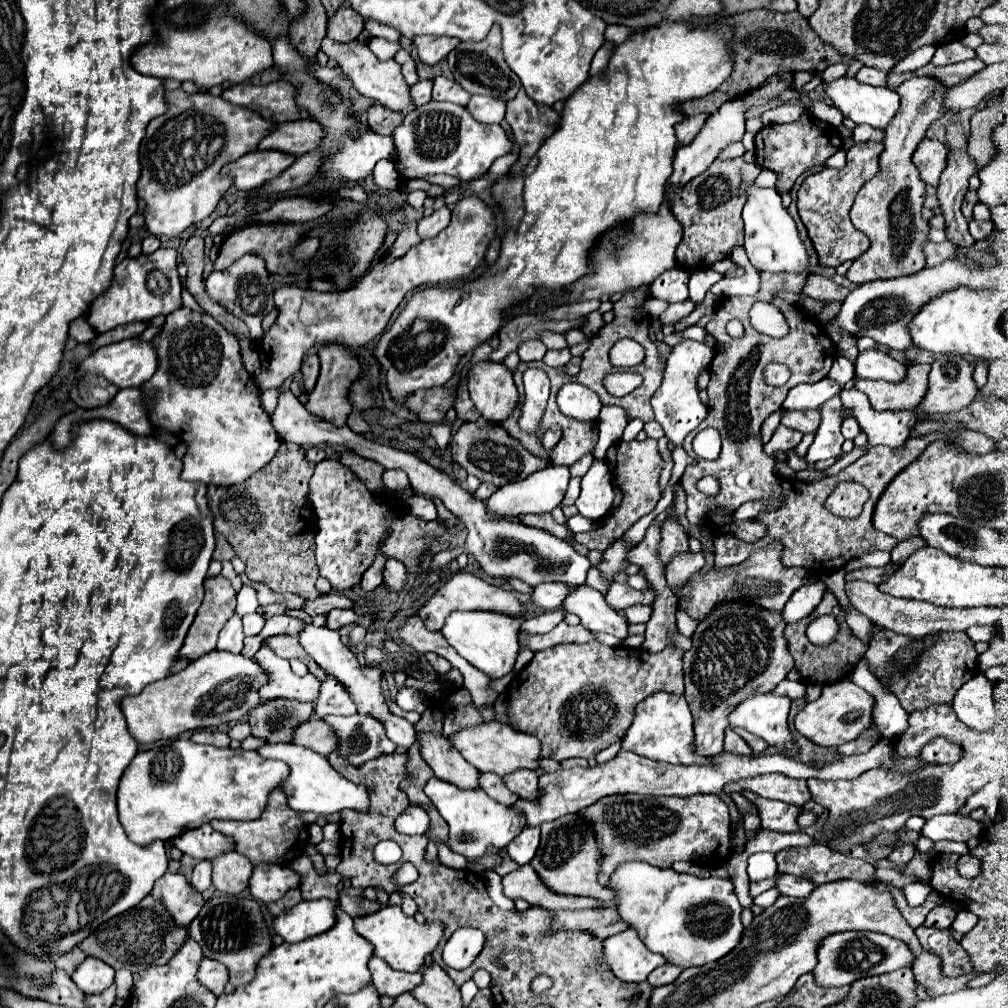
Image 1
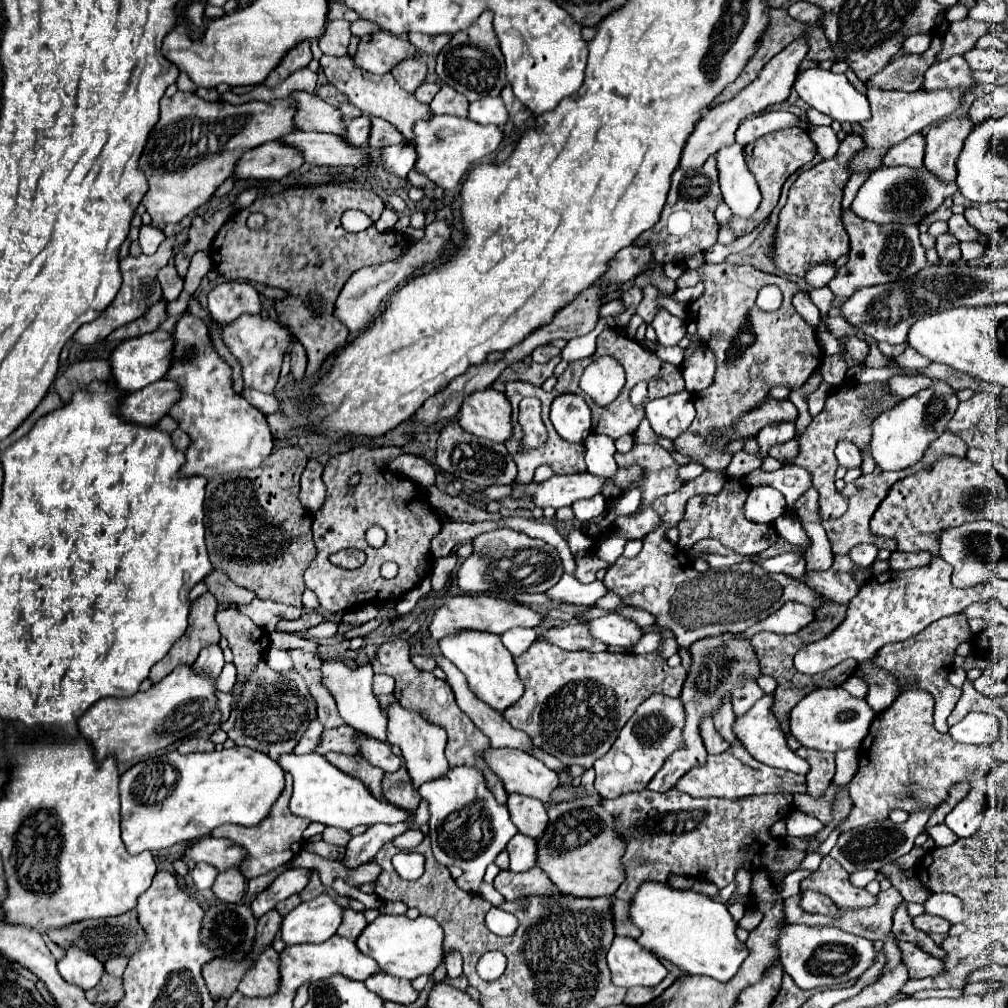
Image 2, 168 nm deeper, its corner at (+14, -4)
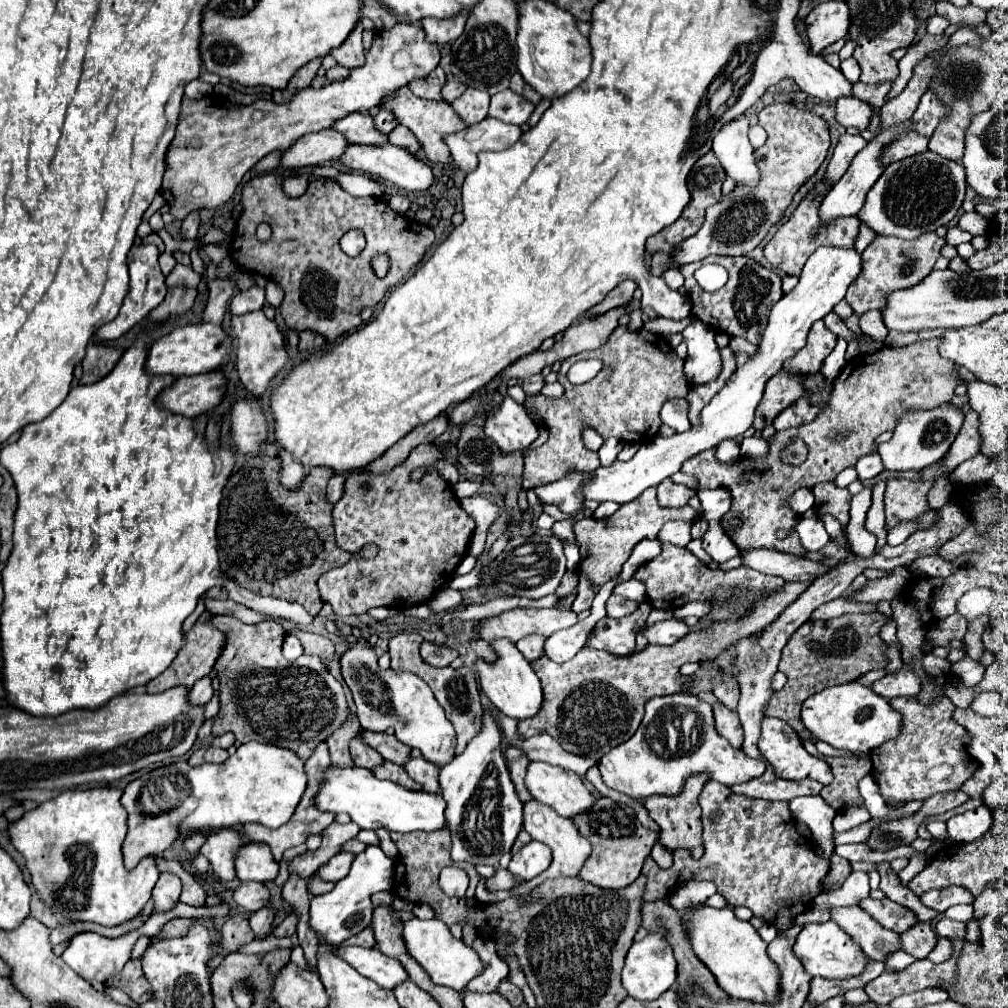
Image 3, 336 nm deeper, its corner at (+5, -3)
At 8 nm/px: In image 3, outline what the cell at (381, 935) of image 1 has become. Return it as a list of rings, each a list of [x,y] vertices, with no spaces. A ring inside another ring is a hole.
[[[417,917],[403,921],[403,941],[407,947],[407,953],[427,971],[427,975],[431,977],[433,983],[437,985],[445,985],[451,987],[455,991],[463,991],[467,987],[467,983],[485,969],[485,963],[479,959],[479,955],[467,947],[463,941],[453,939],[453,935],[449,933],[449,927],[439,921],[439,919],[429,919],[429,921],[421,921]]]

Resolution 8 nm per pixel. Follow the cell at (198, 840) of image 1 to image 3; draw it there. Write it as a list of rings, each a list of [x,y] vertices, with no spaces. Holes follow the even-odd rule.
[[[247,843],[235,851],[235,871],[241,881],[273,881],[279,865],[263,843]]]

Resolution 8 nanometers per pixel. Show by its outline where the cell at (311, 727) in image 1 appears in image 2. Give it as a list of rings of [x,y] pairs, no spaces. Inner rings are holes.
[[[340,726],[334,730],[324,730],[322,740],[316,748],[318,754],[328,754],[328,752],[342,752],[342,754],[358,754],[358,736],[362,732],[350,728],[350,726]]]

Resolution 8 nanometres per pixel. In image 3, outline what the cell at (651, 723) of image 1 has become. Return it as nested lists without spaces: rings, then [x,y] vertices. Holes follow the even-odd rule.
[[[679,693],[669,697],[651,697],[645,703],[645,717],[635,735],[603,755],[599,771],[607,787],[629,797],[649,797],[653,793],[675,795],[691,773],[701,771],[711,771],[711,779],[723,785],[745,783],[747,779],[759,777],[765,771],[763,765],[765,763],[743,755],[743,751],[733,749],[727,739],[717,735],[709,703],[695,695]]]

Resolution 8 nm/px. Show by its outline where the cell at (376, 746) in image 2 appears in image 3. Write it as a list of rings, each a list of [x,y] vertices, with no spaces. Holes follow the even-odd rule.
[[[411,757],[403,765],[403,769],[407,771],[407,775],[411,775],[411,779],[421,783],[425,791],[429,791],[429,793],[437,793],[439,791],[439,781],[437,781],[439,767],[433,767],[423,757]]]

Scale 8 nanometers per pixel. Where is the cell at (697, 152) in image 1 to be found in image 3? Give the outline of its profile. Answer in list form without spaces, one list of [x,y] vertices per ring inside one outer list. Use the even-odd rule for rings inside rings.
[[[825,1],[813,7],[805,19],[809,51],[821,53],[827,45],[847,35],[849,29],[849,7],[845,1]]]

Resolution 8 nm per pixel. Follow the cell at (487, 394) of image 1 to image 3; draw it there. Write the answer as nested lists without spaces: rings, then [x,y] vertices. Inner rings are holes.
[[[505,397],[501,407],[493,415],[485,417],[483,431],[505,453],[523,451],[539,435],[537,425],[529,419],[523,405],[511,397]]]

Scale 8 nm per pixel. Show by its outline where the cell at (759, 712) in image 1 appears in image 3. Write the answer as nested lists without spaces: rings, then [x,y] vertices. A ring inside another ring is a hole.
[[[765,717],[763,719],[761,739],[759,739],[759,751],[771,763],[773,771],[779,777],[783,777],[783,779],[815,779],[815,781],[819,781],[823,785],[831,783],[831,779],[833,779],[829,765],[823,759],[817,759],[817,757],[809,755],[803,749],[803,743],[797,737],[797,733],[787,723],[783,723],[781,719],[775,719],[775,717]]]

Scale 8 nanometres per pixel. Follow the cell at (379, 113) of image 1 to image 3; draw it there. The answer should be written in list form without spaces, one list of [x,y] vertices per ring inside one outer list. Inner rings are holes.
[[[397,125],[395,131],[391,131],[387,137],[389,137],[389,143],[393,143],[393,145],[397,145],[397,147],[401,147],[401,149],[407,149],[409,153],[415,153],[415,151],[419,149],[419,141],[417,141],[415,135],[413,135],[407,127],[403,127],[403,125]]]

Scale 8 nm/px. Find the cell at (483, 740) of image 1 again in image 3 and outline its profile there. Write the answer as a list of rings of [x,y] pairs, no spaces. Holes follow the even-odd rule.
[[[541,761],[529,763],[525,787],[529,789],[533,799],[553,807],[563,817],[583,813],[595,801],[595,797],[585,789],[579,775]]]

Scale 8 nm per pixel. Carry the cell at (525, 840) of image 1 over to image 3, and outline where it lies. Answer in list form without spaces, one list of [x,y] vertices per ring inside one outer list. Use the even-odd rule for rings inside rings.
[[[531,841],[511,857],[509,871],[521,877],[523,881],[529,881],[539,873],[543,873],[549,867],[549,863],[551,863],[551,849],[539,841]]]

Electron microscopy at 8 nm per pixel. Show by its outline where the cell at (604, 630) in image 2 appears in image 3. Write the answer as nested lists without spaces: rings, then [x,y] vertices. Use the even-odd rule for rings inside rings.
[[[669,619],[669,621],[657,621],[653,625],[643,625],[635,633],[643,635],[649,641],[649,645],[673,645],[677,639],[689,633],[689,627],[683,621]]]

